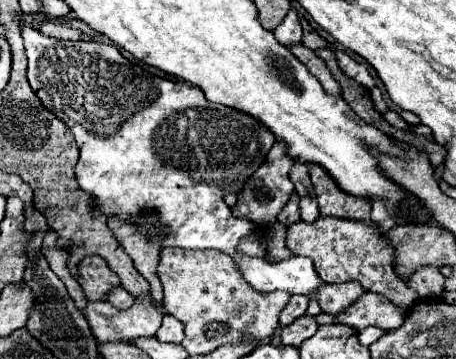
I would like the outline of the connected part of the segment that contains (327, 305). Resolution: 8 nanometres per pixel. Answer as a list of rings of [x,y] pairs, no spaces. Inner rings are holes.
[[[342,283],[342,285],[324,285],[320,293],[312,293],[312,299],[316,299],[324,313],[340,315],[344,313],[360,295],[364,293],[362,285],[354,283]]]

